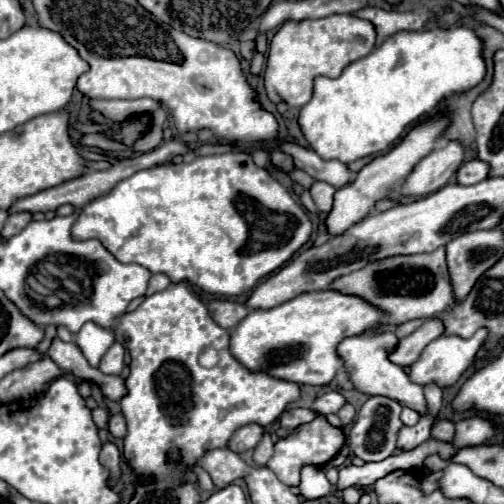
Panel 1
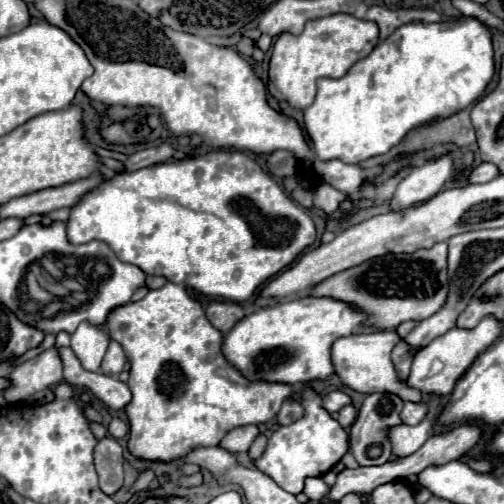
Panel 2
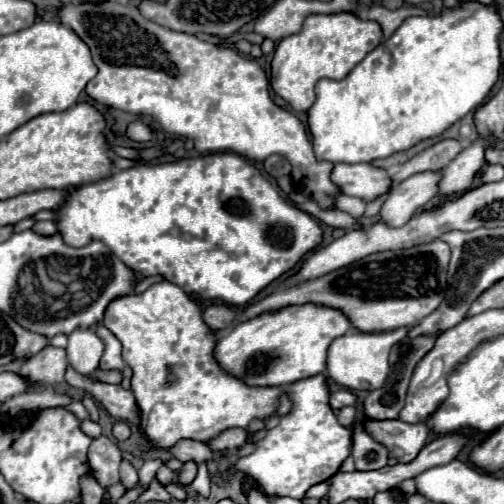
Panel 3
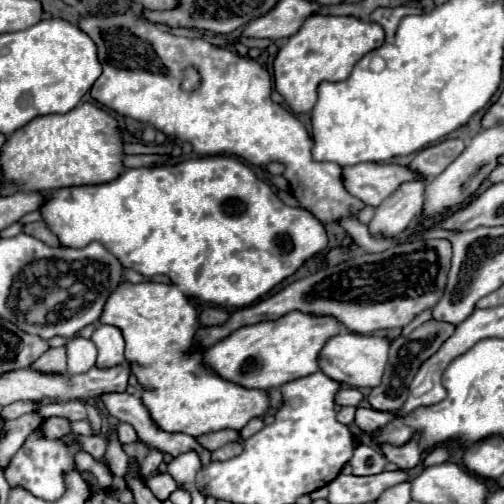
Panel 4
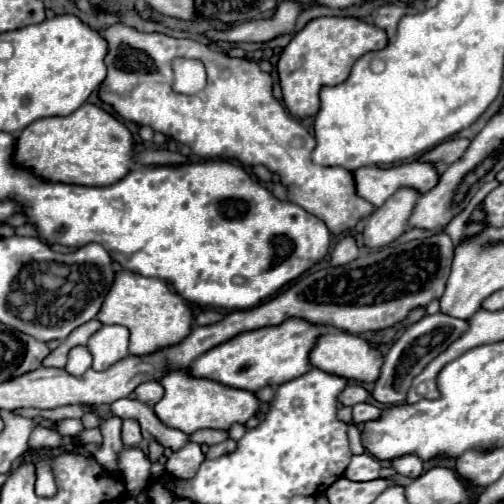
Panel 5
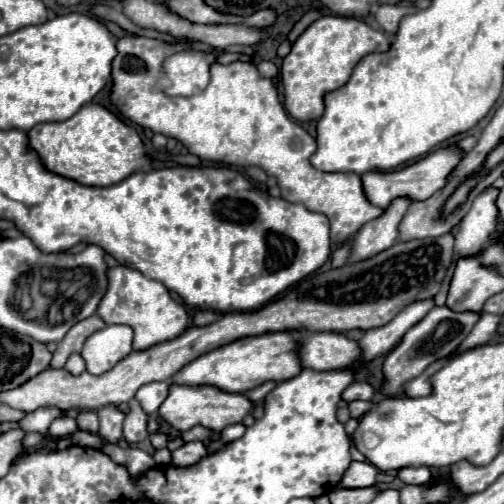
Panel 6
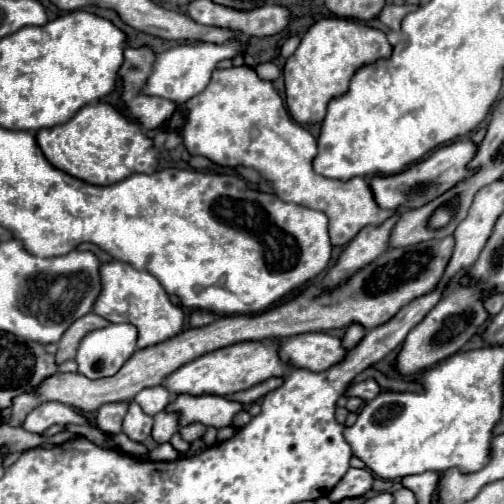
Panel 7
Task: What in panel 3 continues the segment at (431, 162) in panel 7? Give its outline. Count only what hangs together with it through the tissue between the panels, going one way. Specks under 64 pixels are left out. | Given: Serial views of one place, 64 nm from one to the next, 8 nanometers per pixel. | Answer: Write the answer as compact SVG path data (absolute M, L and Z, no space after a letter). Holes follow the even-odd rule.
M334 164L330 178L340 188L340 192L358 196L366 202L378 198L390 188L386 170L374 168L370 164Z

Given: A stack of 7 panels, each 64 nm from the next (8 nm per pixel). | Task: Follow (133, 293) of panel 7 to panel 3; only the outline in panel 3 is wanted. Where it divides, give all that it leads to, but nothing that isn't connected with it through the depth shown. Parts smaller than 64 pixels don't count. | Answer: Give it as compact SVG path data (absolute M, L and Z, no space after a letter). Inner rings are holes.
M168 280L152 284L140 296L130 294L124 298L116 298L106 308L102 324L122 342L122 358L134 372L130 386L140 414L138 430L142 432L142 438L148 442L150 448L168 450L180 440L200 440L208 444L228 428L246 428L252 420L266 420L278 410L280 394L284 390L268 386L248 386L240 378L228 374L214 356L216 332L204 324L200 306L190 300L180 286Z

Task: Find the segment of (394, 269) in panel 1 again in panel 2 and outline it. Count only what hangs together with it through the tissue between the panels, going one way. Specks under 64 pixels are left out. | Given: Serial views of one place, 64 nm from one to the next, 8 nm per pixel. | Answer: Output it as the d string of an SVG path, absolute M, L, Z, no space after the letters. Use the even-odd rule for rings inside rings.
M440 242L430 250L416 250L412 254L386 254L384 258L368 260L356 268L350 268L350 270L338 272L336 276L330 276L328 280L324 280L322 284L318 284L312 290L312 296L332 296L332 298L344 300L344 302L364 310L370 316L366 320L366 324L372 324L382 330L396 330L398 324L402 324L406 320L430 318L432 314L436 314L444 306L444 300L448 298L446 252L448 252L448 246L444 242Z

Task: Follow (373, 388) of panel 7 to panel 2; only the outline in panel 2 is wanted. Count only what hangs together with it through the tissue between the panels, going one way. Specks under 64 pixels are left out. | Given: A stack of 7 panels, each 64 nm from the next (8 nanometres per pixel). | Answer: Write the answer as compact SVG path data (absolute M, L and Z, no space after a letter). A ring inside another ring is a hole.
M340 390L322 396L322 408L328 410L330 414L332 414L332 412L338 412L338 410L340 410L342 406L346 406L346 404L350 404L350 398L348 398L344 392L340 392Z

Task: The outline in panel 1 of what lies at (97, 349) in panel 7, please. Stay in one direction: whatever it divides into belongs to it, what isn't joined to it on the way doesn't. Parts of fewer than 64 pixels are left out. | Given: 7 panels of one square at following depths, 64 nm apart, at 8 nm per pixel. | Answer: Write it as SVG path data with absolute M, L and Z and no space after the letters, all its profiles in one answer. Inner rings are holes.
M120 342L112 344L110 350L104 354L104 358L100 360L100 372L104 374L114 374L120 376L122 368L124 368L124 346Z

